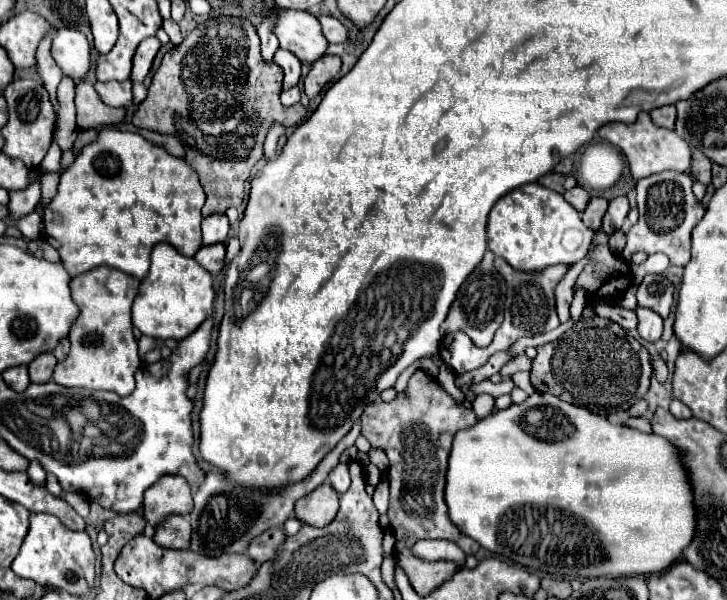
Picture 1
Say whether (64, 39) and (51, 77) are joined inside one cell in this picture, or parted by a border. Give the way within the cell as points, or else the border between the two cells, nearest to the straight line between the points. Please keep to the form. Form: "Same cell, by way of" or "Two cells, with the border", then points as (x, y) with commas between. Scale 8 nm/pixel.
Two cells, with the border (53, 33), (53, 39), (51, 42), (51, 54), (54, 58), (54, 61), (58, 64), (58, 67), (62, 69), (63, 76)

